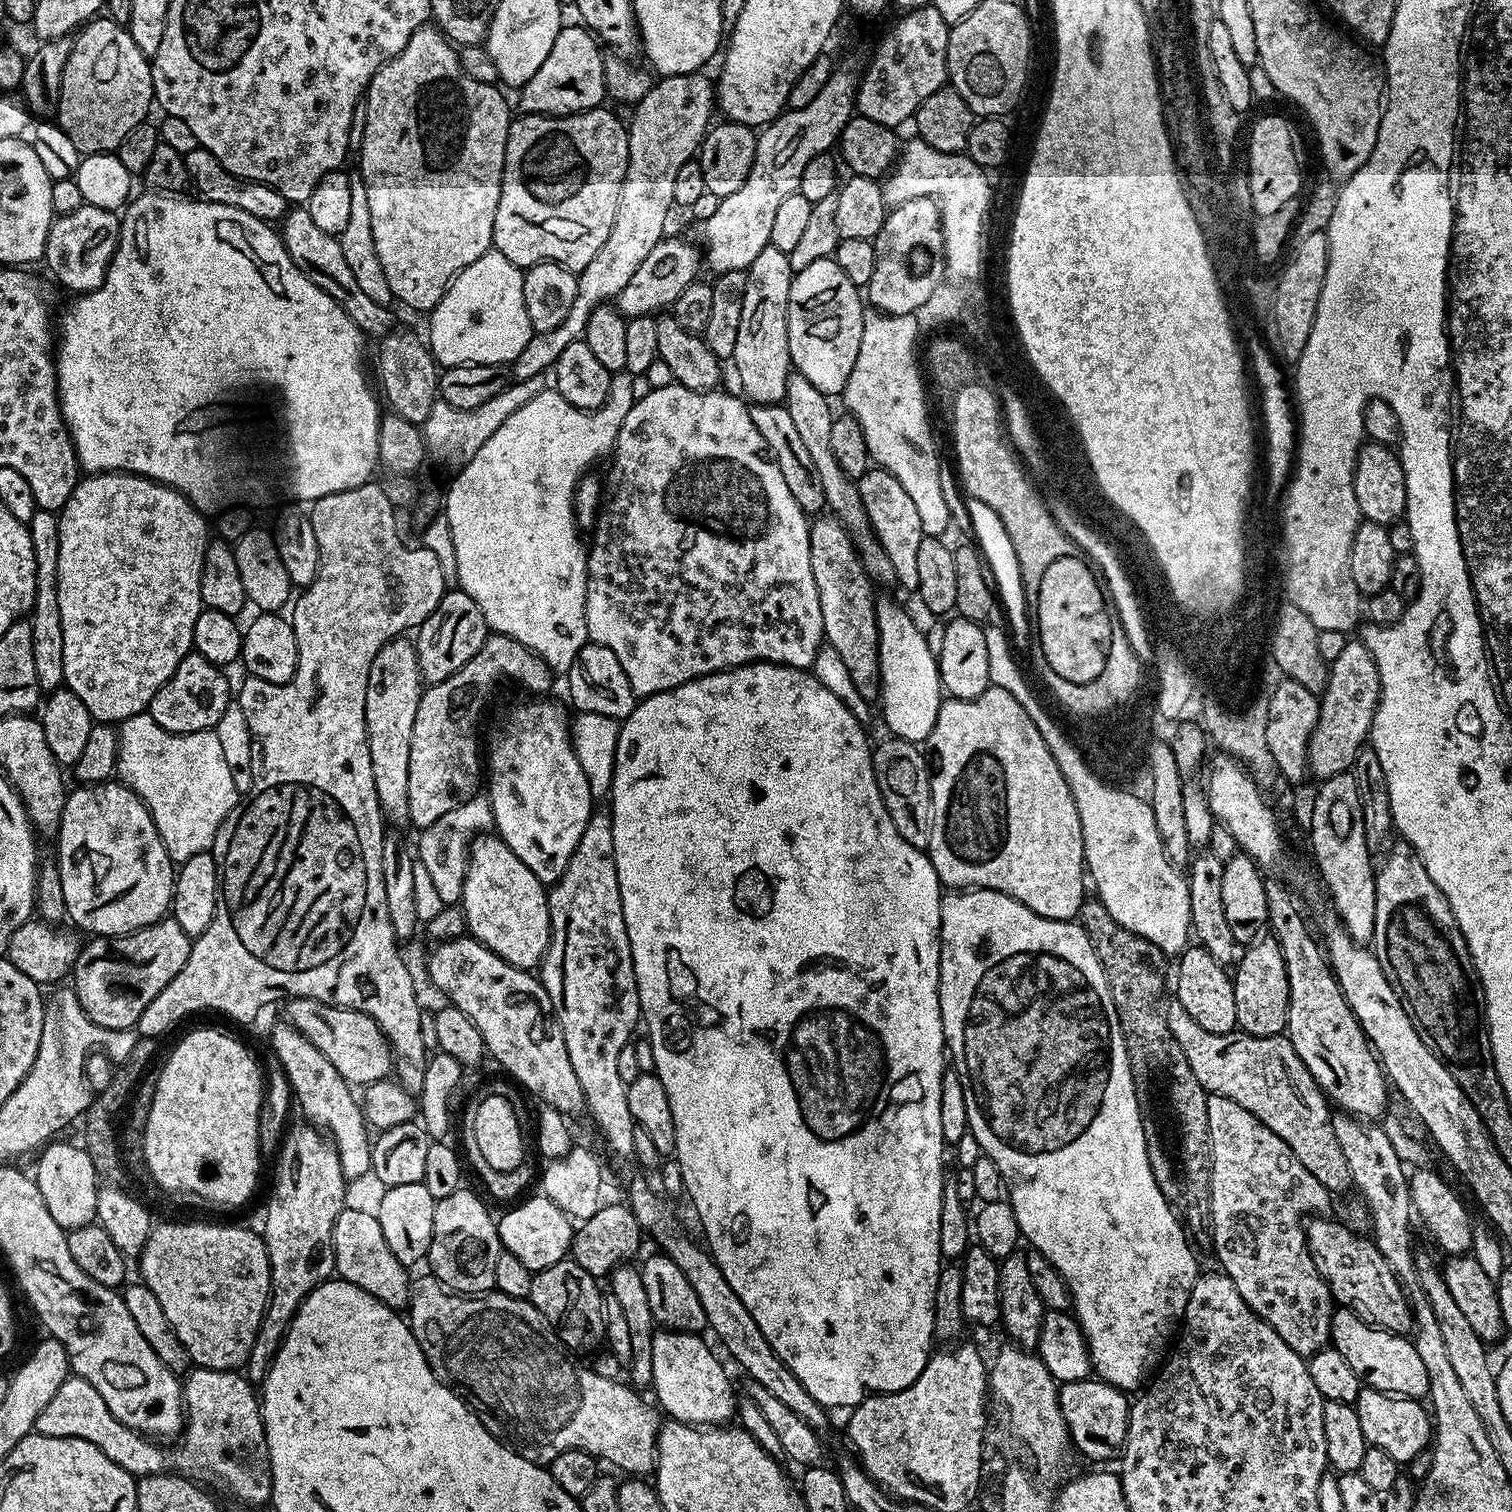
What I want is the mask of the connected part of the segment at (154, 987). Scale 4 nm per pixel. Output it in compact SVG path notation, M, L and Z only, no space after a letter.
M171 918L160 920L148 928L140 928L136 932L127 932L125 936L98 936L89 941L76 955L70 973L70 988L76 993L82 1010L93 1025L97 1029L109 1028L112 1032L120 1032L123 1028L135 1029L138 1018L142 1018L142 1010L146 1010L146 1006L150 1006L150 1002L162 994L174 974L186 966L186 958L192 949L192 940L182 930L182 926L178 926L178 922Z

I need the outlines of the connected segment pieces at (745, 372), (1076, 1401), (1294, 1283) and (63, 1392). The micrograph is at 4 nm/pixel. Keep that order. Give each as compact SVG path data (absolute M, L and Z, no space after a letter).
M769 246L746 269L741 322L730 364L740 375L739 391L752 404L781 403L786 394L788 373L793 371L788 341L788 299L794 273L788 257L789 253Z
M1099 1378L1075 1380L1059 1385L1058 1406L1068 1427L1071 1447L1077 1448L1088 1460L1108 1460L1123 1449L1128 1438L1130 1400L1121 1389Z
M1209 1095L1206 1119L1210 1122L1212 1155L1208 1203L1212 1212L1212 1248L1220 1259L1219 1267L1232 1279L1248 1308L1254 1310L1256 1316L1261 1316L1276 1331L1278 1338L1290 1346L1290 1350L1305 1358L1313 1356L1318 1350L1329 1347L1334 1301L1328 1283L1320 1277L1310 1258L1302 1221L1309 1214L1327 1213L1324 1211L1328 1208L1330 1193L1314 1174L1310 1174L1310 1170L1306 1170L1306 1166L1302 1166L1302 1162L1298 1162L1298 1158L1294 1158L1290 1146L1286 1146L1274 1130L1258 1122L1250 1110L1242 1110L1238 1102Z
M193 1367L182 1380L186 1423L182 1439L179 1441L179 1443L181 1442L180 1448L174 1449L169 1456L166 1449L159 1448L159 1446L164 1446L157 1443L155 1439L142 1436L139 1432L130 1430L122 1422L118 1422L118 1418L114 1418L114 1414L110 1414L106 1402L102 1402L102 1394L98 1394L98 1390L94 1390L94 1386L90 1386L90 1382L86 1382L75 1374L69 1375L68 1379L62 1382L62 1386L58 1386L58 1394L54 1394L54 1398L50 1398L50 1402L46 1402L46 1410L42 1410L42 1414L38 1414L36 1419L35 1431L54 1438L82 1438L86 1442L98 1446L98 1450L102 1450L102 1454L106 1454L106 1458L110 1458L110 1462L122 1466L122 1470L131 1472L136 1478L167 1473L171 1469L168 1468L171 1464L176 1467L173 1469L184 1474L188 1474L191 1468L197 1468L198 1471L213 1476L218 1483L225 1484L242 1503L267 1505L272 1499L272 1469L268 1467L270 1454L266 1446L262 1404L258 1399L257 1389L255 1392L252 1388L255 1388L253 1381L239 1371Z

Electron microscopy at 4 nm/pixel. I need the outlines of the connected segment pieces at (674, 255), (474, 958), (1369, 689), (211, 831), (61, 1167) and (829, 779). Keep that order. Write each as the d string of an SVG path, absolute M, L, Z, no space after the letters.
M669 235L657 242L654 250L643 259L642 264L631 275L630 282L620 292L618 297L618 311L621 316L652 316L659 313L659 308L667 309L701 275L702 252L695 243L687 244L678 237Z
M465 934L456 940L437 943L428 960L428 976L432 984L448 996L447 1003L453 1008L462 1010L478 1026L484 1039L485 1049L493 1056L506 1071L511 1079L525 1093L533 1092L538 1099L544 1100L545 1105L558 1109L565 1114L585 1111L584 1095L578 1086L578 1078L574 1074L574 1066L570 1066L570 1058L566 1054L566 1042L552 1011L552 999L546 994L544 985L531 971L516 968L508 964L498 954L494 954L485 944L473 940L471 935Z
M1349 639L1342 654L1330 662L1328 682L1319 697L1320 713L1308 742L1307 771L1323 782L1351 769L1358 750L1365 747L1380 701L1378 666L1363 639Z
M142 711L119 721L118 735L120 745L116 755L116 771L119 783L124 784L148 808L154 826L162 838L162 846L166 846L168 857L177 865L182 865L194 854L209 851L222 822L234 810L238 802L236 796L236 776L228 765L228 756L224 753L224 744L220 741L219 731L207 732L167 732L154 722L154 718Z
M52 1142L47 1145L40 1153L44 1152L40 1156L40 1161L36 1164L36 1172L34 1171L34 1179L38 1190L42 1190L42 1202L46 1202L46 1210L50 1210L50 1218L54 1218L54 1222L58 1222L58 1226L65 1230L71 1230L74 1228L81 1228L87 1224L93 1223L96 1220L96 1207L98 1206L98 1194L101 1190L101 1185L98 1183L98 1177L94 1170L94 1162L90 1162L90 1154L79 1143L76 1144L56 1144L60 1142Z
M757 660L757 661L756 661L756 663L755 663L755 664L743 664L743 665L742 665L742 666L738 666L738 667L737 667L737 668L725 668L725 669L724 669L724 671L722 671L722 672L711 672L711 673L710 673L710 674L706 674L706 675L705 675L705 676L699 676L699 677L698 677L698 678L694 678L694 679L693 679L693 680L691 680L691 681L690 681L690 682L686 682L686 683L685 683L685 684L683 684L683 685L682 685L682 686L678 686L678 687L677 687L677 688L672 688L672 689L671 689L671 690L669 690L669 691L668 691L668 692L659 692L659 693L658 693L658 694L654 694L654 695L653 695L653 696L645 696L645 697L643 697L643 699L641 699L641 700L640 700L640 701L639 701L639 703L637 703L637 705L636 705L636 708L635 708L635 709L634 709L634 711L632 711L632 713L631 713L631 714L630 714L630 715L629 715L629 716L628 716L628 717L627 717L627 718L625 718L625 719L624 719L624 720L623 720L623 721L622 721L622 723L621 723L621 726L620 726L620 733L619 733L619 734L618 734L618 746L617 746L617 747L616 747L616 761L615 761L615 762L614 762L614 774L613 774L613 775L612 775L612 790L611 790L611 793L610 793L610 801L611 801L611 800L612 800L612 808L611 808L611 807L610 807L610 815L611 815L611 818L612 818L612 829L613 829L613 830L614 830L614 862L615 862L615 863L616 863L616 869L617 869L617 870L618 870L618 886L619 886L619 887L620 887L620 893L621 893L621 894L622 894L622 914L623 914L623 915L624 915L624 921L625 921L625 922L626 922L626 934L627 934L627 935L628 935L628 937L629 937L629 938L630 938L630 950L631 950L631 951L632 951L632 961L633 961L633 962L634 962L634 974L635 974L635 975L636 975L636 985L637 985L637 986L638 986L638 990L639 990L639 991L640 991L640 1011L641 1011L641 1013L642 1013L642 1020L643 1020L643 1023L645 1023L645 1022L646 1022L646 1023L648 1023L648 1032L646 1032L646 1038L647 1038L647 1039L648 1039L648 1040L649 1040L649 1041L650 1041L650 1043L651 1043L651 1044L652 1044L652 1049L653 1049L653 1050L654 1050L654 1062L655 1062L655 1063L656 1063L656 1071L655 1071L655 1073L654 1073L654 1074L655 1074L655 1075L656 1075L656 1077L657 1077L657 1078L658 1078L658 1079L659 1079L659 1080L660 1080L660 1081L661 1081L661 1082L662 1082L662 1086L666 1086L666 1098L670 1098L670 1114L674 1114L674 1130L675 1130L675 1131L676 1131L676 1151L675 1151L675 1153L674 1153L674 1160L675 1160L675 1163L677 1163L677 1164L679 1164L679 1165L680 1165L680 1176L681 1176L681 1178L682 1178L682 1179L683 1179L683 1180L684 1180L684 1192L685 1192L685 1193L686 1193L686 1196L689 1196L689 1198L690 1198L690 1199L692 1199L692 1204L693 1204L693 1206L694 1206L694 1207L696 1207L696 1216L697 1216L697 1218L698 1218L698 1219L700 1219L700 1224L701 1224L701 1226L702 1226L702 1227L704 1227L704 1236L705 1236L705 1238L706 1238L706 1239L708 1239L708 1244L707 1244L707 1243L706 1243L706 1248L707 1248L707 1251L708 1251L708 1252L709 1252L709 1253L710 1253L710 1255L711 1255L711 1257L712 1257L712 1259L713 1259L713 1260L715 1260L715 1261L716 1261L716 1265L717 1265L717 1266L718 1266L718 1267L720 1267L720 1269L721 1269L721 1270L722 1270L722 1274L723 1274L723 1275L724 1275L724 1277L725 1277L725 1278L726 1278L726 1282L730 1282L730 1286L731 1286L731 1287L732 1287L732 1289L733 1289L733 1290L734 1290L734 1294L738 1294L738 1298L742 1298L742 1306L746 1306L746 1310L750 1310L750 1318L754 1318L754 1322L758 1322L758 1330L762 1330L762 1334L763 1334L763 1335L764 1335L764 1337L765 1337L765 1338L766 1338L766 1342L770 1342L770 1346L771 1346L771 1347L772 1347L772 1349L773 1349L773 1350L774 1350L774 1354L778 1354L778 1358L782 1358L782 1362L783 1362L783 1363L784 1363L784 1365L785 1365L785 1366L787 1366L787 1367L788 1367L788 1369L789 1369L789 1370L791 1370L791 1371L792 1371L792 1373L793 1373L793 1374L794 1374L794 1375L795 1375L795 1376L796 1376L796 1377L797 1377L797 1378L798 1378L798 1382L802 1382L802 1386L806 1386L806 1390L807 1390L807 1391L808 1391L808 1393L809 1393L809 1394L810 1394L810 1398L814 1398L814 1399L815 1399L815 1400L817 1400L817 1402L819 1402L819 1403L820 1403L820 1405L821 1405L821 1406L822 1406L822 1407L824 1407L824 1409L825 1409L825 1410L833 1410L833 1409L832 1409L832 1408L845 1408L845 1410L851 1410L851 1409L853 1409L853 1408L855 1408L855 1407L856 1407L856 1405L858 1405L858 1404L861 1404L861 1402L862 1402L862 1401L864 1401L864 1398L865 1398L865 1397L866 1397L866 1396L870 1396L870 1395L873 1395L873 1394L883 1394L883 1393L885 1393L885 1392L897 1392L897 1391L898 1391L898 1390L902 1390L902 1389L903 1389L903 1388L905 1388L905 1387L906 1387L906 1386L910 1386L910 1385L911 1385L911 1384L913 1384L913 1383L914 1383L914 1381L916 1381L916 1379L917 1379L917 1378L918 1378L918 1374L922 1374L922 1370L923 1370L923 1369L924 1369L924 1367L925 1367L925 1366L926 1366L926 1362L927 1362L927 1361L928 1361L928 1357L929 1357L929 1355L930 1355L930 1353L931 1353L931 1352L932 1352L932 1351L933 1351L933 1348L934 1348L934 1337L933 1337L933 1334L932 1334L932 1331L933 1331L933 1330L934 1330L934 1294L935 1294L935 1293L936 1293L936 1291L937 1291L937 1290L938 1290L938 1274L939 1274L939 1273L940 1273L940 1269L941 1269L941 1267L942 1267L942 1257L941 1257L941 1255L940 1255L940 1247L939 1247L939 1246L938 1246L938 1225L939 1225L939 1224L940 1224L940 1223L941 1223L941 1222L942 1222L942 1198L943 1198L943 1197L944 1197L944 1181L945 1181L945 1179L946 1179L946 1173L944 1173L944 1172L943 1172L943 1168L944 1168L944 1151L946 1151L946 1145L945 1145L945 1143L944 1143L944 1139L943 1139L943 1138L942 1138L942 1121L941 1121L941 1103L942 1103L942 1074L943 1074L943 1073L944 1073L944 1072L945 1072L945 1070L946 1070L946 1045L945 1045L945 1043L944 1043L944 1027L943 1027L943 1026L942 1026L942 1018L941 1018L941 1017L940 1017L940 897L941 897L941 895L942 895L942 885L941 885L941 882L940 882L940 879L939 879L939 878L938 878L938 874L937 874L937 873L936 873L936 871L935 871L935 870L934 870L934 866L933 866L933 865L932 865L932 864L931 864L931 863L930 863L930 861L929 861L929 860L928 860L928 858L927 858L927 855L925 855L925 853L924 853L924 852L923 852L923 851L921 851L921 849L918 849L918 848L915 848L915 847L914 847L914 846L912 846L912 845L910 845L910 844L909 844L909 843L908 843L908 842L906 842L906 839L905 839L905 838L902 838L902 836L901 836L901 835L900 835L900 834L898 834L898 830L897 830L897 829L896 829L896 828L895 828L895 826L894 826L894 822L892 822L892 821L891 821L891 818L890 818L890 814L889 814L889 813L888 813L888 811L887 811L887 810L886 810L886 806L885 806L885 805L884 805L884 803L883 803L883 802L882 802L882 794L881 794L881 793L880 793L880 791L879 791L879 790L878 790L878 782L877 782L877 781L876 781L876 779L875 779L875 778L874 778L874 766L873 766L873 765L872 765L872 748L871 748L871 747L870 747L870 743L869 743L869 744L868 744L868 736L867 736L867 734L866 734L866 733L864 733L864 727L865 727L865 725L864 725L864 724L863 724L863 723L861 723L861 721L859 721L859 720L857 720L857 718L856 718L856 715L855 715L855 714L854 714L854 713L852 713L852 712L851 712L851 711L850 711L850 709L848 709L848 708L847 708L847 707L846 707L846 706L845 706L845 704L844 704L844 703L843 703L843 702L841 702L841 701L840 701L840 700L839 700L839 699L838 699L838 697L836 697L836 696L835 696L835 695L834 695L834 694L830 694L830 690L826 690L826 686L822 686L822 682L818 682L818 678L817 678L817 677L816 677L816 676L813 676L813 675L812 675L812 673L811 673L811 671L809 671L809 669L807 669L807 668L791 668L791 667L790 667L790 666L786 666L786 665L785 665L785 664L771 664L771 663L770 663L770 662L766 662L766 661L765 661L765 660Z

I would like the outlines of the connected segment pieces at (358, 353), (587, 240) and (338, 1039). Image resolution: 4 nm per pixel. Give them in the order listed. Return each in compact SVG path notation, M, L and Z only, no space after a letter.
M144 190L144 193L140 197L138 196L123 209L120 221L120 241L116 247L114 258L108 267L104 285L93 292L77 295L75 297L76 305L61 320L60 317L58 320L58 347L54 352L56 390L60 393L60 413L64 416L64 424L68 427L69 432L71 432L72 444L76 448L76 463L88 474L126 472L133 476L144 476L147 480L156 480L160 484L166 484L169 488L174 488L176 491L181 492L193 506L205 514L215 513L217 510L223 509L225 506L235 505L237 502L252 502L248 500L255 498L256 432L268 432L264 436L265 442L268 443L264 448L264 460L268 463L269 474L276 479L277 490L285 492L288 496L293 496L296 500L311 502L322 498L326 494L338 494L342 490L361 488L364 483L371 481L374 476L372 471L377 471L378 468L378 436L382 417L382 409L380 410L381 401L378 399L374 388L374 393L372 393L372 388L368 385L368 376L364 373L364 364L360 361L364 356L365 337L362 335L360 328L354 326L354 322L350 322L350 318L344 313L344 308L338 306L338 302L334 302L334 298L330 298L330 294L322 291L317 284L310 282L310 278L306 278L306 274L302 274L302 270L298 270L298 266L294 266L290 254L284 248L284 242L279 231L269 221L254 218L254 214L246 214L246 210L238 210L234 206L222 206L203 198L183 200L185 198L183 195L157 192L155 190Z
M607 107L590 108L587 112L575 112L572 116L542 116L539 114L520 114L513 119L512 125L508 127L508 141L506 142L506 158L504 159L504 177L502 178L502 194L498 198L498 214L494 214L494 234L492 235L492 248L495 251L506 254L506 258L510 258L510 262L514 262L514 266L518 266L521 270L534 266L543 260L550 262L558 262L562 266L566 266L574 273L579 274L583 268L590 263L590 258L601 249L602 244L606 242L606 238L610 235L610 228L614 224L614 214L618 207L619 192L622 190L624 175L627 170L628 162L628 129L625 121L620 121L612 112L607 112Z
M310 998L289 999L287 1023L305 1035L330 1060L338 1074L352 1086L373 1084L393 1071L394 1057L384 1031L365 1012L339 1008Z

